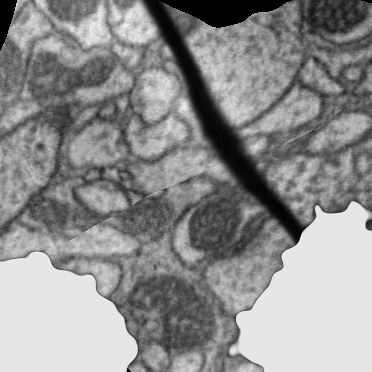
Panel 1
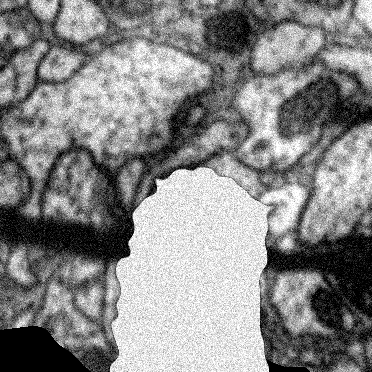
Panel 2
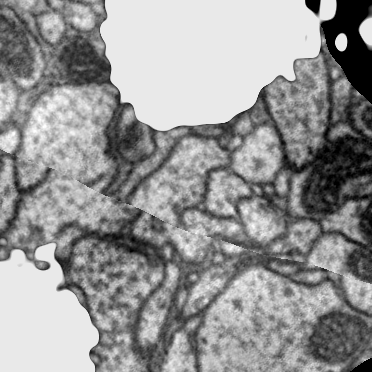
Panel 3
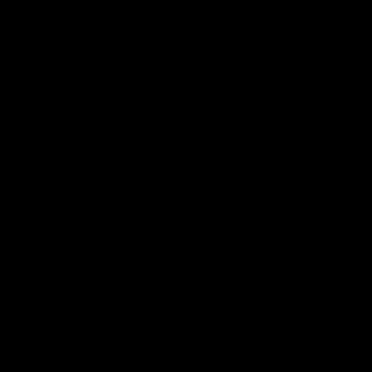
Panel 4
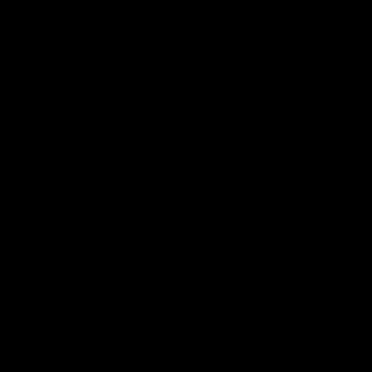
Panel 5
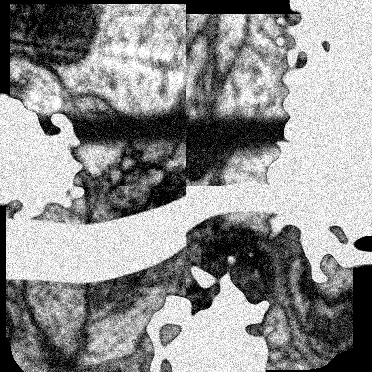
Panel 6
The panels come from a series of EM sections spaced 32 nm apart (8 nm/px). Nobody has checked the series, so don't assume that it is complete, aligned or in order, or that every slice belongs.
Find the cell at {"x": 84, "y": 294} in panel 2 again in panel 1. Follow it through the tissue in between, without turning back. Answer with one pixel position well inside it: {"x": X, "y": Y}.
{"x": 312, "y": 74}

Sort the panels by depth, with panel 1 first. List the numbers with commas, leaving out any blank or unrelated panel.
1, 6, 3, 2

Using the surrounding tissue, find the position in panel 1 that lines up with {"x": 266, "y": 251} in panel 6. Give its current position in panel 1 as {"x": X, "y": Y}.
{"x": 215, "y": 324}

